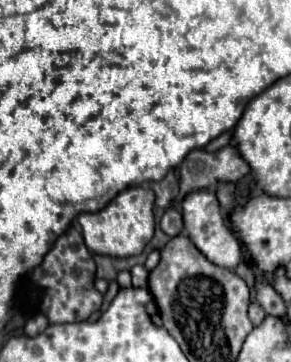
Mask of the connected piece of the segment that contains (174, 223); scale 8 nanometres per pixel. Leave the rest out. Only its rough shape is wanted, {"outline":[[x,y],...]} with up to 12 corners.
{"outline":[[169,207],[161,229],[169,237],[183,233],[183,217],[177,207]]}

